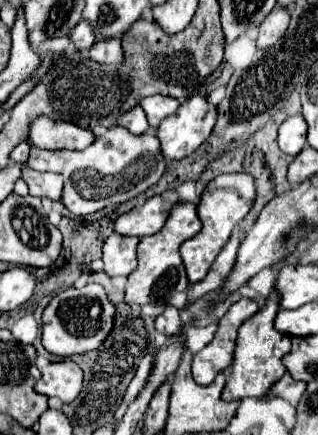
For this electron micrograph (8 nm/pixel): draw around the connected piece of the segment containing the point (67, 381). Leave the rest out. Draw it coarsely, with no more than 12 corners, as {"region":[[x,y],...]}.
{"region":[[72,359],[42,369],[36,391],[72,403],[82,369]]}

